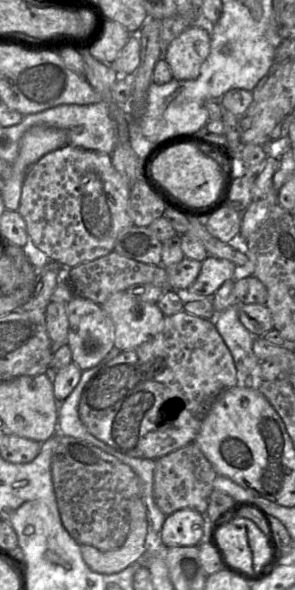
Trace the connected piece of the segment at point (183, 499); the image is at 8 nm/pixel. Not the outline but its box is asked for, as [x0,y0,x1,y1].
[153,442,217,516]

